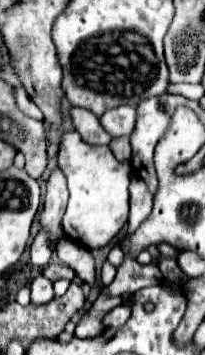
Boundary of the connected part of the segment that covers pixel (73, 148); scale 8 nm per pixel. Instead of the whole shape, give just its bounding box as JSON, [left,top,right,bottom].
[58,133,132,249]

